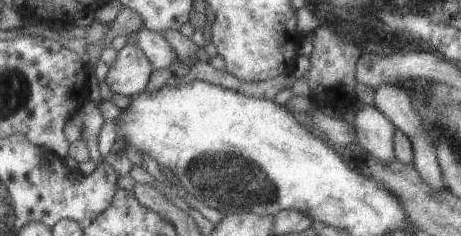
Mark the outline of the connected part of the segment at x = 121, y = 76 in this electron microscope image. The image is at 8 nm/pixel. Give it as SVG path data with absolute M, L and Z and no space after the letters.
M132 46L120 49L115 57L107 72L106 82L110 90L132 97L146 89L154 69L148 57Z

